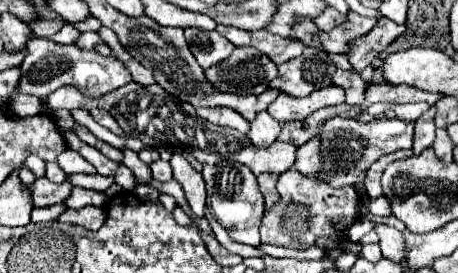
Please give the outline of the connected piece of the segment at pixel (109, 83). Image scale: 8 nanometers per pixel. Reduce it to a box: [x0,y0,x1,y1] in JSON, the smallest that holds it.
[17,39,131,99]

